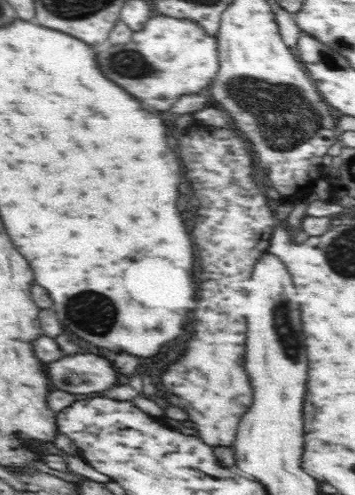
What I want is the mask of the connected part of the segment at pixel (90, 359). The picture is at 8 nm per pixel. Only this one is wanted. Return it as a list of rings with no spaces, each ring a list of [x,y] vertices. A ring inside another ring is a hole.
[[[74,354],[62,360],[46,364],[46,374],[56,390],[70,394],[102,392],[116,384],[116,370],[108,360],[96,354]],[[76,376],[84,376],[80,388],[76,388]]]

